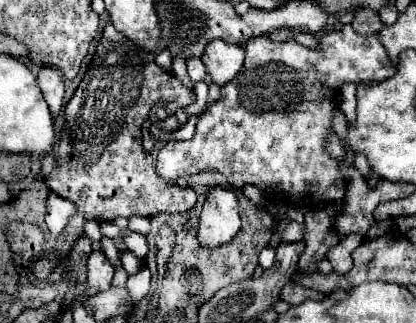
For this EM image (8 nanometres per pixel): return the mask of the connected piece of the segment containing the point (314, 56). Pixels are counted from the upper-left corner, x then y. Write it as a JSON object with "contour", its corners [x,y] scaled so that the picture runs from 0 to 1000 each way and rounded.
{"contour":[[[832,74],[822,93],[803,93],[803,99],[784,99],[764,142],[760,149],[736,149],[726,136],[716,136],[712,124],[692,124],[692,130],[654,130],[649,118],[639,111],[620,111],[620,118],[606,118],[596,124],[591,136],[591,186],[587,186],[587,204],[582,217],[572,223],[572,235],[563,248],[553,248],[548,260],[534,266],[534,297],[476,365],[476,390],[471,390],[471,415],[462,421],[462,433],[447,433],[447,440],[399,440],[380,483],[375,483],[375,533],[404,557],[404,563],[423,563],[428,551],[457,551],[462,539],[476,539],[476,533],[490,533],[490,526],[519,526],[529,539],[538,539],[548,551],[548,563],[563,576],[563,582],[582,582],[591,570],[611,570],[620,576],[630,594],[644,594],[644,601],[659,601],[668,613],[688,613],[688,619],[731,619],[731,613],[745,613],[745,607],[769,607],[774,619],[788,619],[793,625],[793,588],[822,601],[827,582],[822,582],[822,545],[813,533],[813,502],[784,471],[779,458],[779,440],[788,433],[788,421],[798,415],[798,365],[803,365],[803,347],[813,334],[813,285],[817,272],[832,260],[832,254],[846,254],[846,260],[899,260],[899,254],[918,254],[928,241],[938,241],[947,229],[952,204],[938,192],[933,180],[933,161],[923,149],[923,136],[913,130],[913,105],[861,105],[846,93],[841,74]]]}

